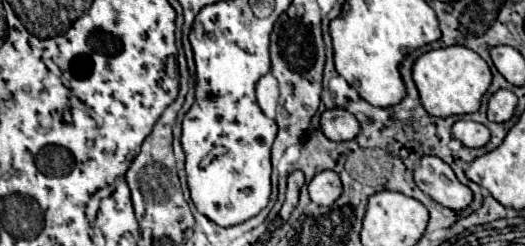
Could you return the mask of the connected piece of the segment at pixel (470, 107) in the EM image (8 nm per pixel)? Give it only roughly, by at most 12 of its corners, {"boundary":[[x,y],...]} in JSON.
{"boundary":[[465,46],[425,52],[413,66],[431,116],[477,112],[487,62]]}

